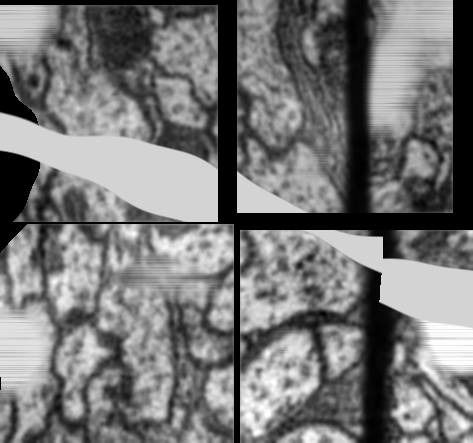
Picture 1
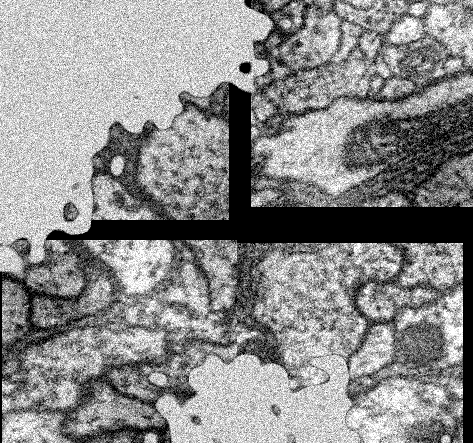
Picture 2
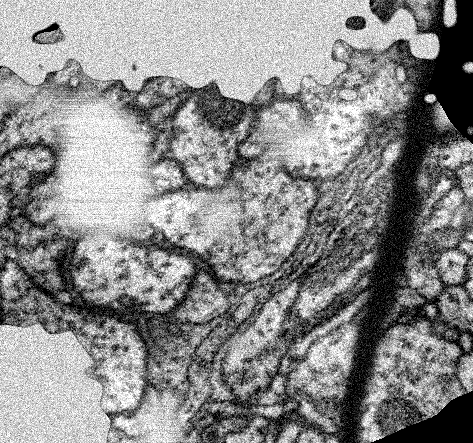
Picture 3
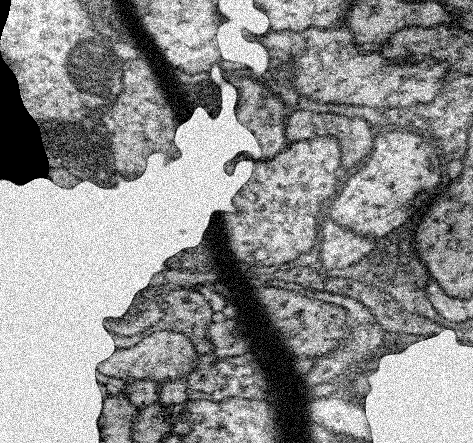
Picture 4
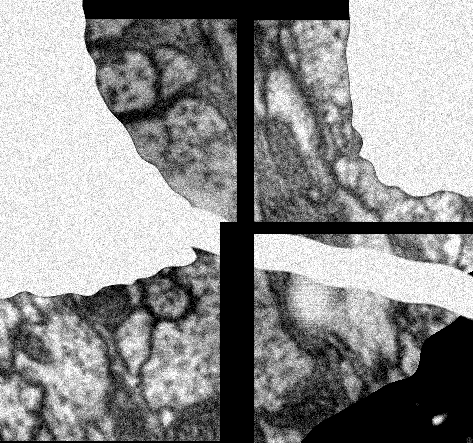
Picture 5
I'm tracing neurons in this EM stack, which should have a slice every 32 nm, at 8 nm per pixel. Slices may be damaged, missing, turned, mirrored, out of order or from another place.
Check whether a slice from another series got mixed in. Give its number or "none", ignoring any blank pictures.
none

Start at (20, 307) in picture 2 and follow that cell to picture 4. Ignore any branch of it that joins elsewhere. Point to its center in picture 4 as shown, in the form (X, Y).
(244, 111)

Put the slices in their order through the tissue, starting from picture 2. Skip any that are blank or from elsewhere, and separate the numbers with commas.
2, 5, 3, 1, 4

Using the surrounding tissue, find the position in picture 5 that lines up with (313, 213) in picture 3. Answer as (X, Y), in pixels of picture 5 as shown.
(262, 203)

